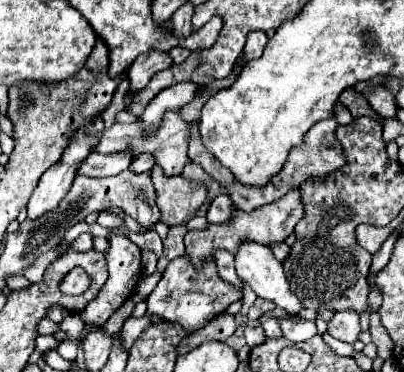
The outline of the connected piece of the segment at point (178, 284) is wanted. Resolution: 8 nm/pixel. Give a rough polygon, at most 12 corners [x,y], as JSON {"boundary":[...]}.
{"boundary":[[186,255],[168,263],[146,315],[120,329],[128,351],[152,315],[202,329],[242,293],[214,261],[196,271]]}

